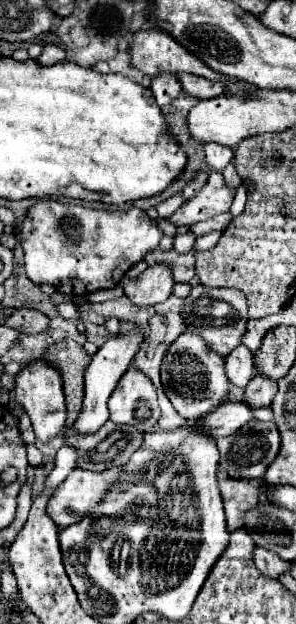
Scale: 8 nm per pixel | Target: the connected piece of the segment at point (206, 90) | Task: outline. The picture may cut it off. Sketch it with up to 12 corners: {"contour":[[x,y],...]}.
{"contour":[[176,74],[182,90],[194,98],[226,92],[220,82],[194,74]]}

